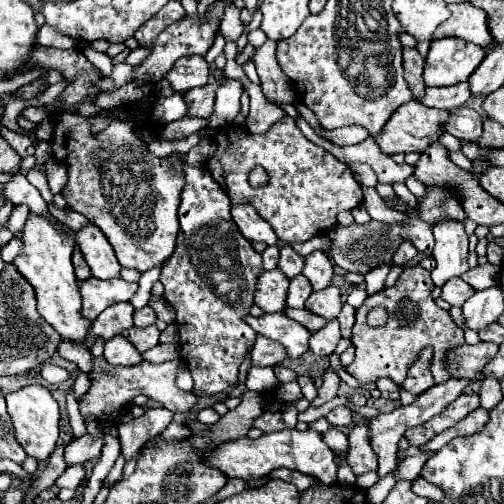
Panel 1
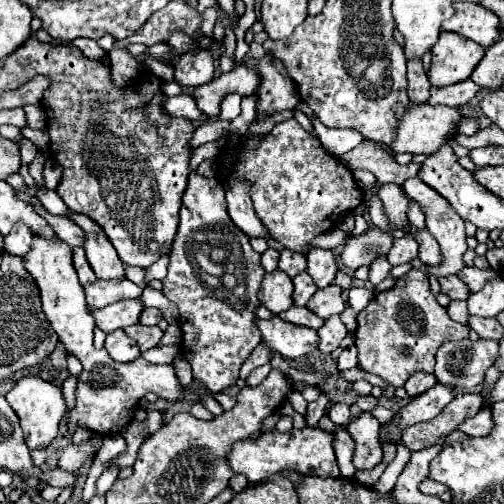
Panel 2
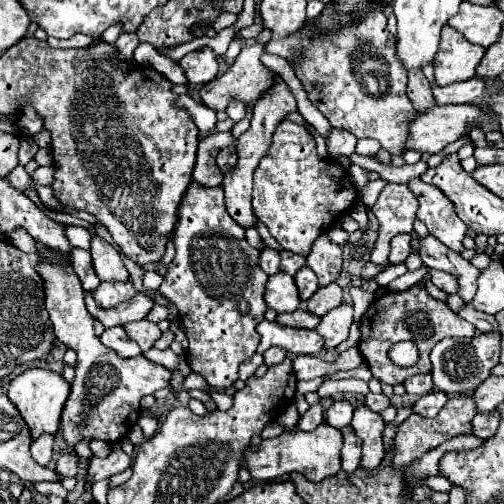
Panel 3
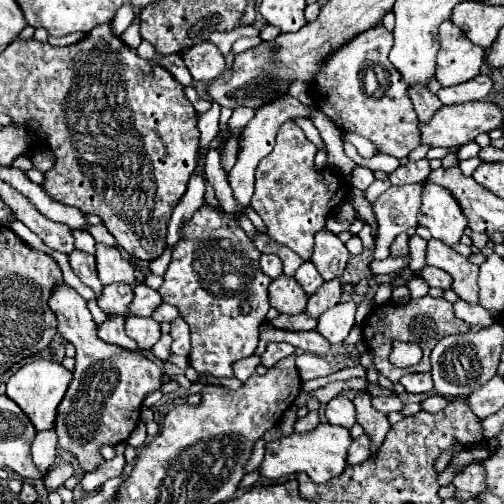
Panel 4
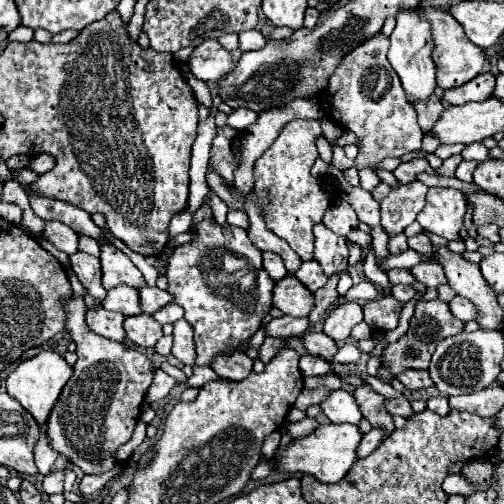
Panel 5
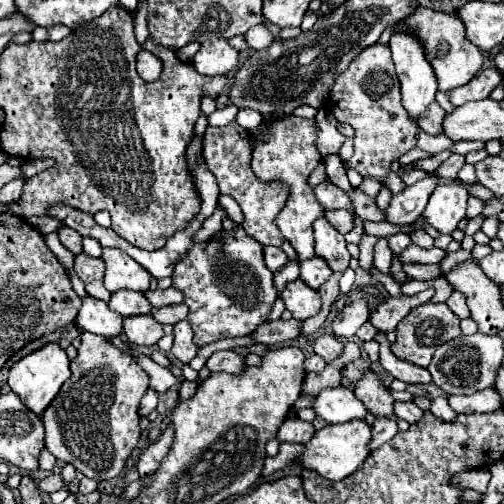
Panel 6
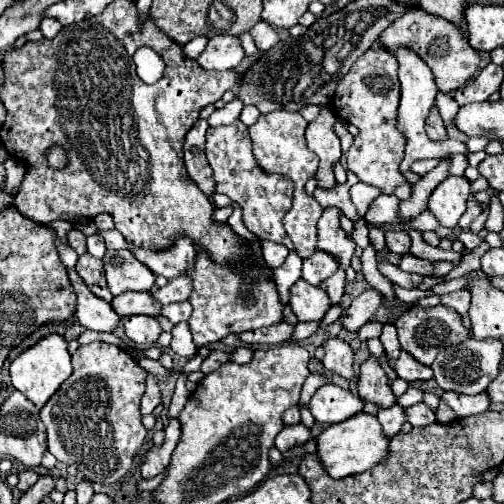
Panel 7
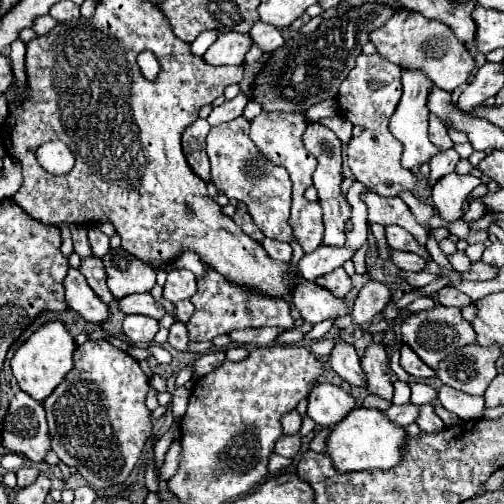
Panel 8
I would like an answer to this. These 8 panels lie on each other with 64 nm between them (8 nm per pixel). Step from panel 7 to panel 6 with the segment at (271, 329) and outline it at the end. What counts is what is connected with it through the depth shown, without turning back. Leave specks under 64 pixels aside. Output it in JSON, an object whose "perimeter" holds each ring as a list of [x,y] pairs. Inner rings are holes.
{"perimeter":[[[272,320],[268,324],[262,324],[260,328],[256,328],[256,332],[252,332],[250,336],[254,338],[254,342],[258,344],[266,344],[266,346],[278,346],[284,342],[294,340],[300,334],[300,320]]]}

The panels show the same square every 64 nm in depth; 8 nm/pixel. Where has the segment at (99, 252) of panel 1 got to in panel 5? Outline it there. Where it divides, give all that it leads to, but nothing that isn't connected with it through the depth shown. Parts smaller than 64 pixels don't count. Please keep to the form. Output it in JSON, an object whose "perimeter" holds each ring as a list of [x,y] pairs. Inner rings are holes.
{"perimeter":[[[100,246],[100,262],[102,262],[102,284],[106,290],[126,284],[132,288],[142,288],[146,286],[146,280],[142,272],[132,264],[132,260],[118,250],[116,246]]]}

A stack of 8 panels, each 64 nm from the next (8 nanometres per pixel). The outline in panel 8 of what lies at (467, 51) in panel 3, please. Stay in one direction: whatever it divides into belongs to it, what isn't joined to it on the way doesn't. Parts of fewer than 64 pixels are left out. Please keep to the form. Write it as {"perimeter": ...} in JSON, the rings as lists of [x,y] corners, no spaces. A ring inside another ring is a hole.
{"perimeter":[[[400,10],[384,26],[372,30],[368,36],[370,36],[370,42],[376,46],[378,54],[384,56],[388,62],[404,70],[424,72],[434,82],[434,86],[444,88],[448,92],[464,84],[470,72],[474,70],[474,60],[470,52],[464,48],[464,44],[456,40],[452,30],[448,30],[446,24],[442,22],[420,16],[418,12]]]}

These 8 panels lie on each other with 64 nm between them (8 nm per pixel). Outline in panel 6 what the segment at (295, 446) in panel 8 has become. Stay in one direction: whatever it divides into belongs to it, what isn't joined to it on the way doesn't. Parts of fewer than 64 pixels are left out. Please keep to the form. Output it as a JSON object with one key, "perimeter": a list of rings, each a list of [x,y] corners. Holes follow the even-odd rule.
{"perimeter":[[[294,418],[294,420],[286,420],[282,426],[280,426],[280,432],[278,432],[278,442],[302,442],[306,444],[314,434],[314,428],[312,424],[308,422],[302,422],[300,418]]]}

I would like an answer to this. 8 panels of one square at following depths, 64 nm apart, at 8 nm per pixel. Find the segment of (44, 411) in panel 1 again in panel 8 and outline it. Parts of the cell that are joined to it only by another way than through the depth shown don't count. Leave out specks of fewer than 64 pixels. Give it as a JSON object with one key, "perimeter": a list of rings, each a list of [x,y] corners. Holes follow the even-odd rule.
{"perimeter":[[[50,320],[38,330],[34,330],[32,336],[14,352],[14,358],[10,362],[12,374],[18,380],[18,386],[28,392],[38,402],[44,402],[46,396],[52,394],[52,390],[64,380],[64,376],[72,370],[72,356],[76,350],[74,334],[66,328],[62,320]]]}

